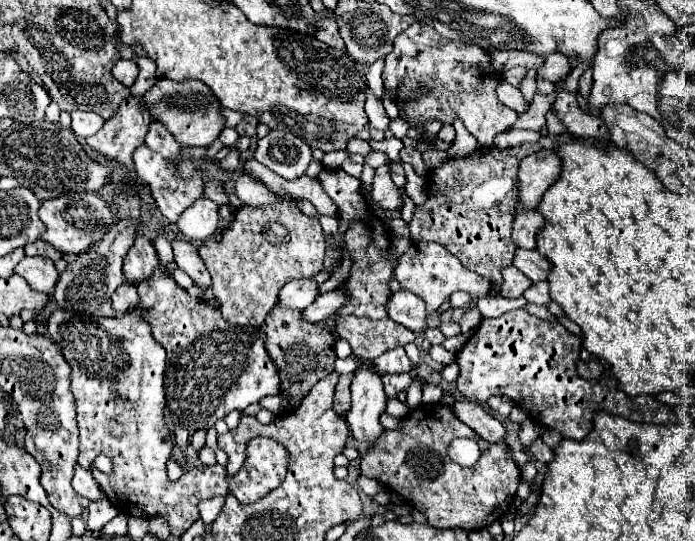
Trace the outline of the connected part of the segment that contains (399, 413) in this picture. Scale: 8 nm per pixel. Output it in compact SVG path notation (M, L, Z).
M388 400L386 412L388 412L390 416L394 416L394 418L404 418L404 416L408 414L408 408L406 408L400 400Z

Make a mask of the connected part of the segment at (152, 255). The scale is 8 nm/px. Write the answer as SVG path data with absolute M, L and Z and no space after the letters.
M138 234L132 250L124 258L126 282L130 282L130 284L144 282L146 278L150 278L150 274L154 272L156 266L158 266L158 256L156 256L154 244Z

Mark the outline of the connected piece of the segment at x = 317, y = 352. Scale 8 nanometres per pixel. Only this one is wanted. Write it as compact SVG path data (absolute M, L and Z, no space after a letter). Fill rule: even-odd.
M274 306L266 316L264 334L264 346L278 368L280 396L284 400L308 396L308 392L318 384L318 380L332 372L336 360L334 336L322 324L304 322L298 310L282 310L280 306Z

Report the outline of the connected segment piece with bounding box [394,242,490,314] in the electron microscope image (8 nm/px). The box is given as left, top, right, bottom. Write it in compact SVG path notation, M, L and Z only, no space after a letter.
M414 242L402 256L394 270L396 280L402 284L404 290L414 292L426 302L426 312L438 310L454 292L464 290L470 292L472 298L486 298L490 294L490 284L484 278L478 278L478 274L466 270L456 256L452 256L442 244L438 242Z

